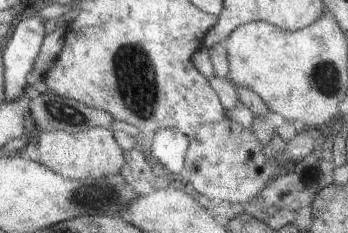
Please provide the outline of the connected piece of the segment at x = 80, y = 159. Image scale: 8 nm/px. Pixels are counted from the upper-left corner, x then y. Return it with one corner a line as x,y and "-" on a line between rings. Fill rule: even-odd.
88,128
76,133
49,132
49,134
37,134
34,140
41,142
41,162
49,168
55,168
55,172
63,174
71,179
99,178
107,175
118,175
125,166
124,150
117,144
111,130
105,128

